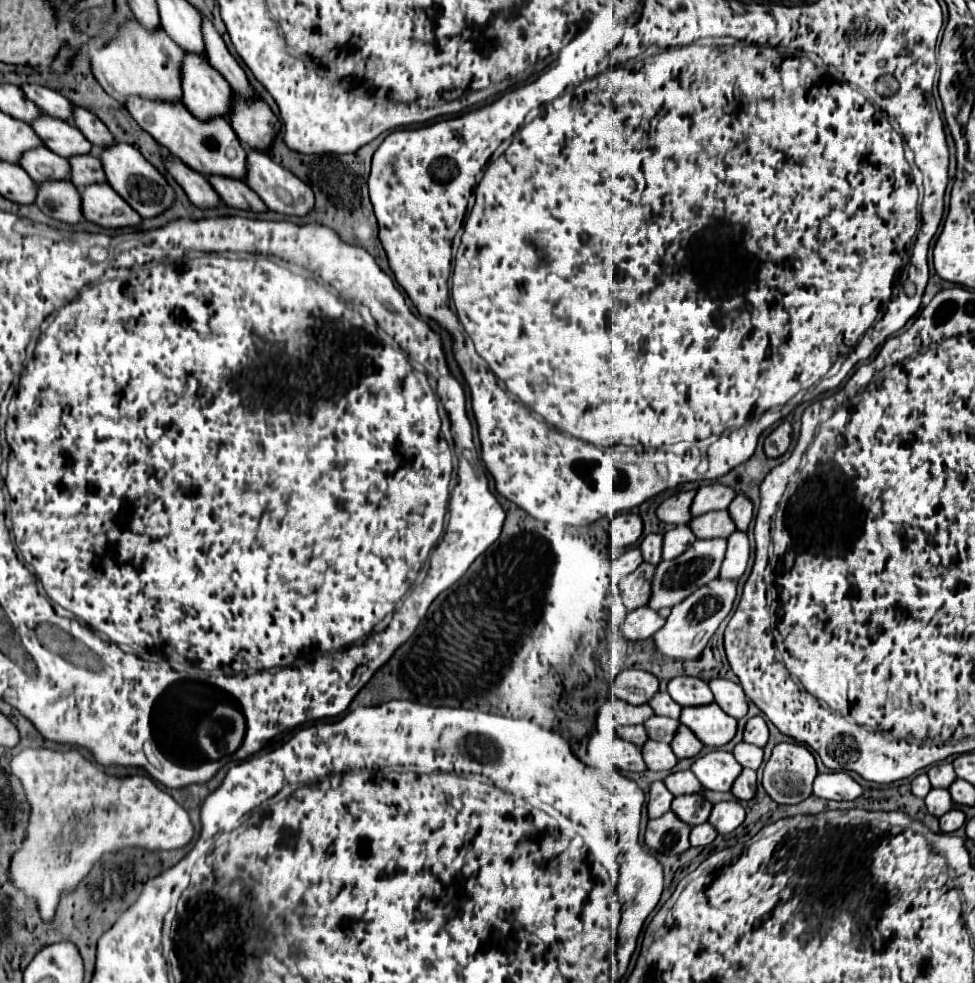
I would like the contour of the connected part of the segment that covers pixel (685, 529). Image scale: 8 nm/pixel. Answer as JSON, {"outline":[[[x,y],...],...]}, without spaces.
{"outline":[[[680,525],[680,527],[674,527],[674,529],[666,531],[666,533],[664,533],[662,559],[664,559],[664,561],[676,559],[676,557],[682,555],[694,541],[696,541],[696,535],[690,531],[688,525]]]}

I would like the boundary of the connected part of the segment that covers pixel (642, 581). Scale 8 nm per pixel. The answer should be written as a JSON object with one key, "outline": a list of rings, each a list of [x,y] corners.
{"outline":[[[642,563],[634,573],[626,575],[620,581],[620,595],[628,611],[642,607],[650,599],[650,583],[654,577],[654,565]]]}

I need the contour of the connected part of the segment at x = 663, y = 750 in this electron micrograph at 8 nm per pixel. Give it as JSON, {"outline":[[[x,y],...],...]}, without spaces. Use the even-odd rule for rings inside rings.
{"outline":[[[648,739],[642,747],[642,753],[650,771],[670,771],[678,763],[678,757],[674,755],[672,747],[662,741]]]}

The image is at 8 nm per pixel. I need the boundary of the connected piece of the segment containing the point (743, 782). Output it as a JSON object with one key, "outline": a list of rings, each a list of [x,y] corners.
{"outline":[[[744,769],[732,787],[732,795],[740,801],[750,801],[756,795],[756,771]]]}

